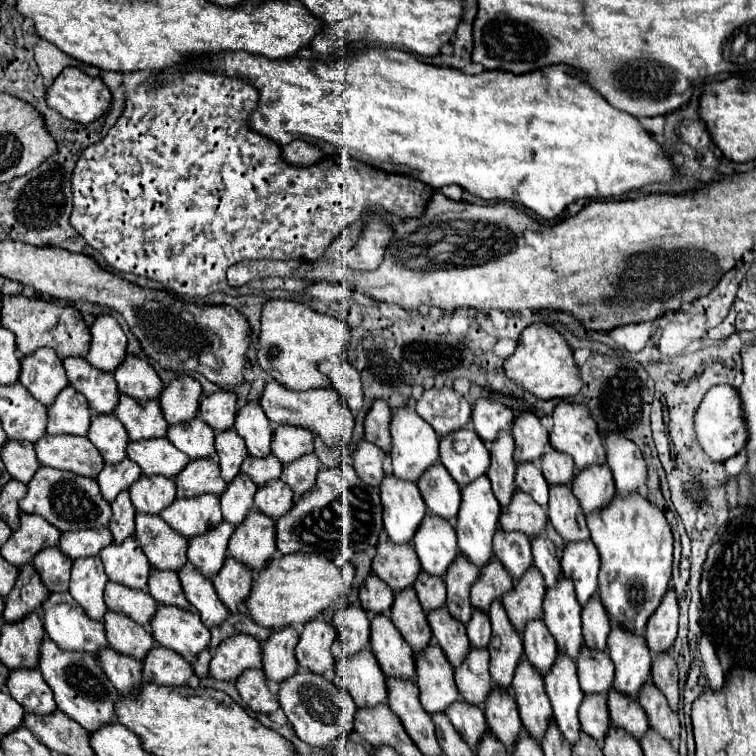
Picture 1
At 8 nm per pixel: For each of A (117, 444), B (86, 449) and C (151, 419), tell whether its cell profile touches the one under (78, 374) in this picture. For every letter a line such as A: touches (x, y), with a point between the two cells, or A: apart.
A: touches (101, 414)
B: apart
C: touches (116, 403)

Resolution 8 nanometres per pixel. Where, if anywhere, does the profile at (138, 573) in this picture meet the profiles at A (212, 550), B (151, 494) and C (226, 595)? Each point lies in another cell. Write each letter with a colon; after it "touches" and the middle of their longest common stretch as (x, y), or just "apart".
A: apart
B: apart
C: apart

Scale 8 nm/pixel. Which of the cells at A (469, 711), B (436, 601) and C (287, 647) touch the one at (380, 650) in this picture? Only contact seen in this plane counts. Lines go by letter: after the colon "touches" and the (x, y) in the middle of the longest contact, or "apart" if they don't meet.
A: apart
B: apart
C: apart

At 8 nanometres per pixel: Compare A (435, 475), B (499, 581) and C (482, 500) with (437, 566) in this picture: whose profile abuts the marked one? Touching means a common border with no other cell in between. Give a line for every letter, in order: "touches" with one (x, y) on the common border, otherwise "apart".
A: touches (441, 518)
B: apart
C: touches (456, 537)

